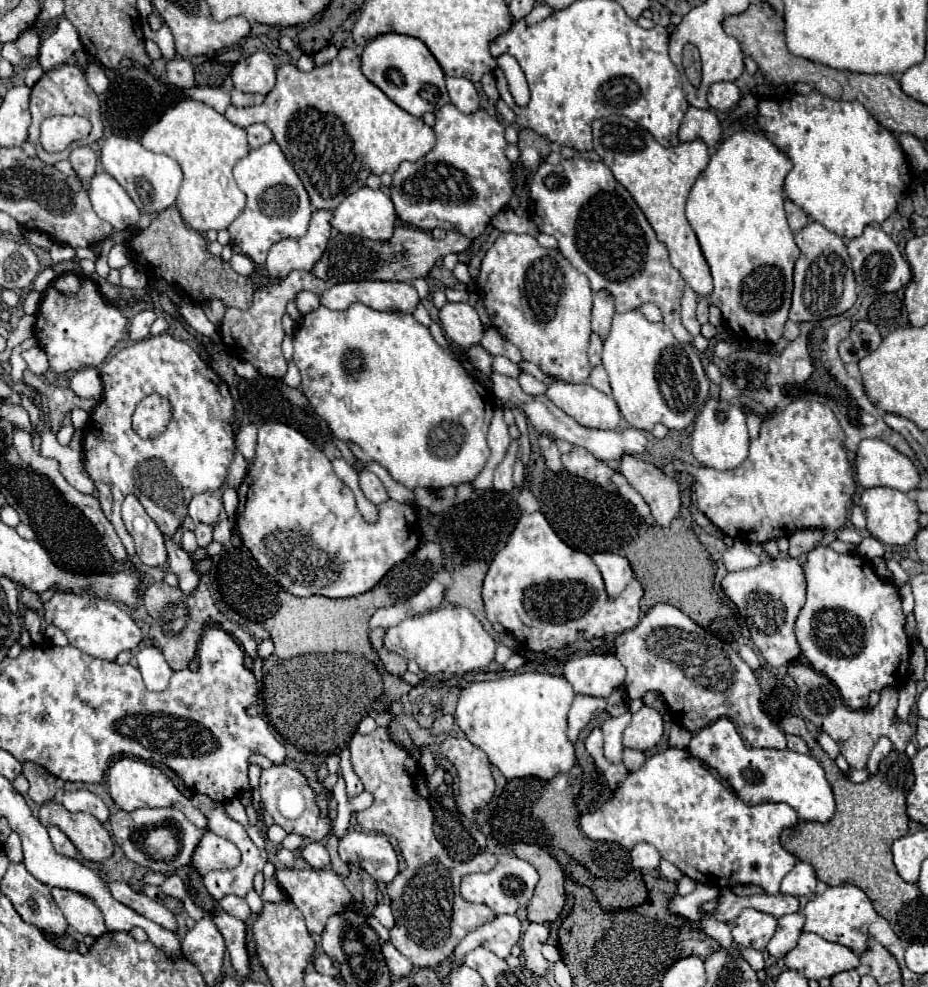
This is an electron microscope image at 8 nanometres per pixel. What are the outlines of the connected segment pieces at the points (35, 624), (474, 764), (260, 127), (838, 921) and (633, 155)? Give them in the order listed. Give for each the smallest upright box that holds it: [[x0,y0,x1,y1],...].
[[23,610,43,642],[441,738,495,816],[247,124,273,148],[803,884,879,954],[593,114,713,296]]

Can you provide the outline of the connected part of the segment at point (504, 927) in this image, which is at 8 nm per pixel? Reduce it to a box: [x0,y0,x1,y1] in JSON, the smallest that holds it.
[455,916,521,964]

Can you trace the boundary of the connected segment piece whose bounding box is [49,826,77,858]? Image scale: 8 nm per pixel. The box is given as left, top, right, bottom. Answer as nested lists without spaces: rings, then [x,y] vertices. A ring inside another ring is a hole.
[[[51,826],[51,828],[49,828],[49,836],[51,836],[51,842],[53,842],[53,846],[55,846],[55,850],[57,850],[59,854],[69,856],[69,858],[75,858],[77,848],[73,846],[73,842],[71,842],[57,826]]]

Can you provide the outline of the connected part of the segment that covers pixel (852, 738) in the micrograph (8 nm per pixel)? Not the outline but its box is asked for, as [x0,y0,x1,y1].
[789,664,911,768]

